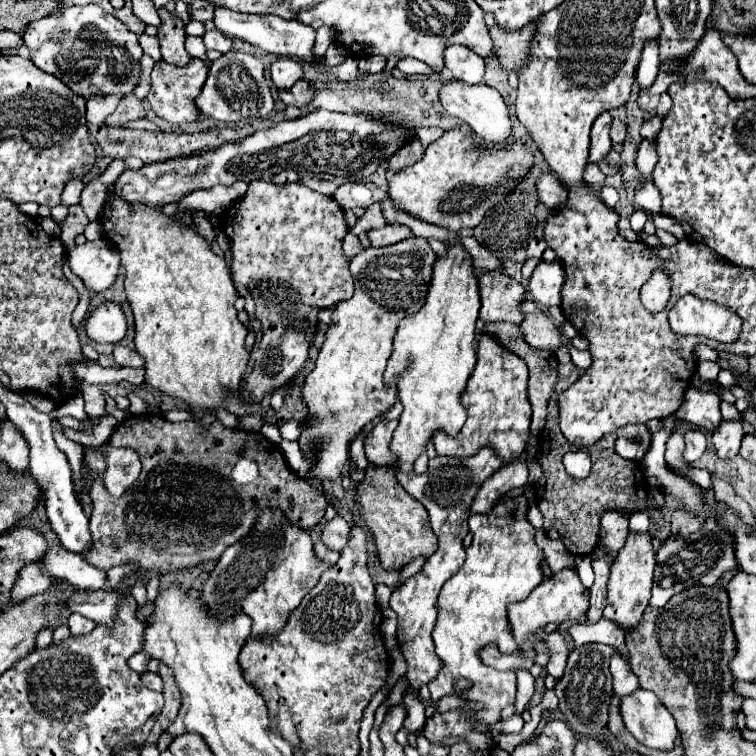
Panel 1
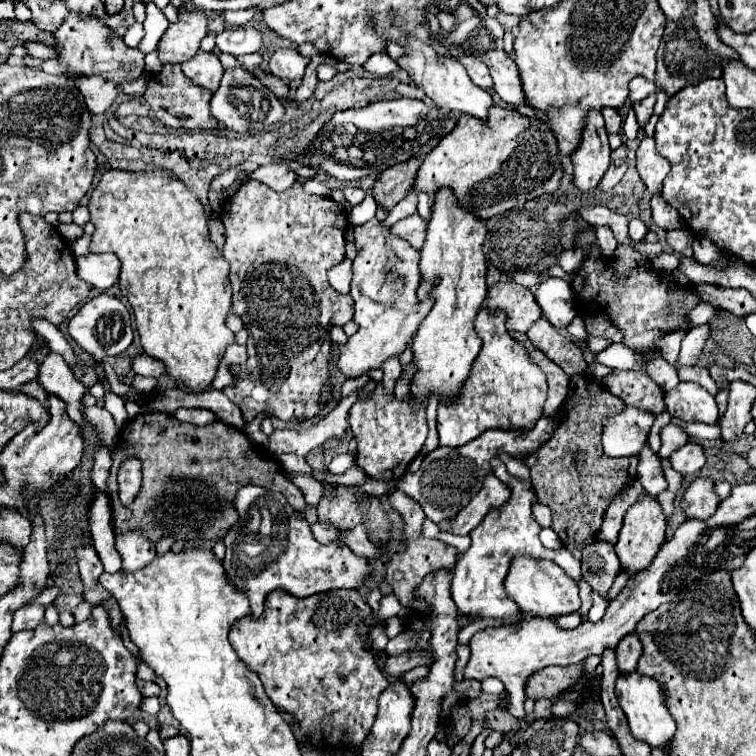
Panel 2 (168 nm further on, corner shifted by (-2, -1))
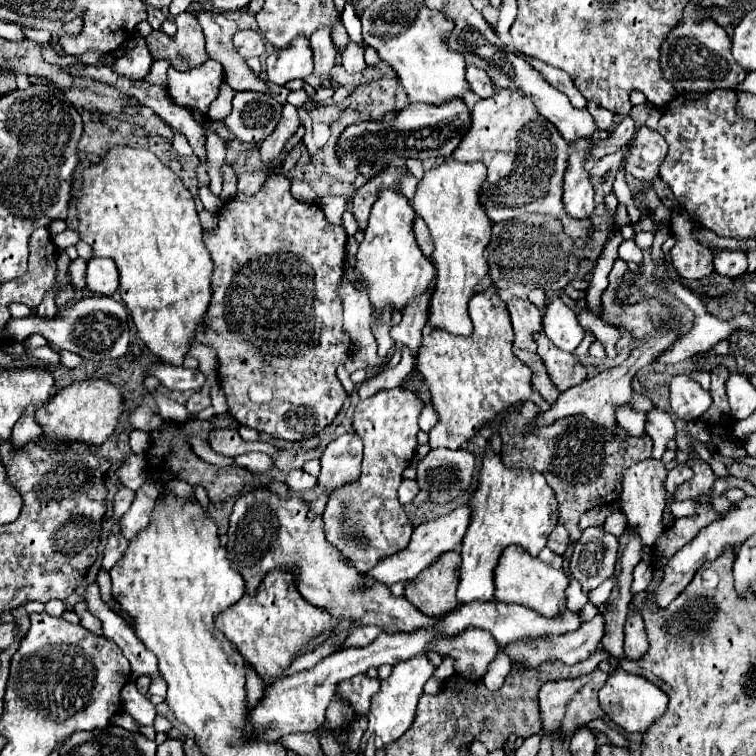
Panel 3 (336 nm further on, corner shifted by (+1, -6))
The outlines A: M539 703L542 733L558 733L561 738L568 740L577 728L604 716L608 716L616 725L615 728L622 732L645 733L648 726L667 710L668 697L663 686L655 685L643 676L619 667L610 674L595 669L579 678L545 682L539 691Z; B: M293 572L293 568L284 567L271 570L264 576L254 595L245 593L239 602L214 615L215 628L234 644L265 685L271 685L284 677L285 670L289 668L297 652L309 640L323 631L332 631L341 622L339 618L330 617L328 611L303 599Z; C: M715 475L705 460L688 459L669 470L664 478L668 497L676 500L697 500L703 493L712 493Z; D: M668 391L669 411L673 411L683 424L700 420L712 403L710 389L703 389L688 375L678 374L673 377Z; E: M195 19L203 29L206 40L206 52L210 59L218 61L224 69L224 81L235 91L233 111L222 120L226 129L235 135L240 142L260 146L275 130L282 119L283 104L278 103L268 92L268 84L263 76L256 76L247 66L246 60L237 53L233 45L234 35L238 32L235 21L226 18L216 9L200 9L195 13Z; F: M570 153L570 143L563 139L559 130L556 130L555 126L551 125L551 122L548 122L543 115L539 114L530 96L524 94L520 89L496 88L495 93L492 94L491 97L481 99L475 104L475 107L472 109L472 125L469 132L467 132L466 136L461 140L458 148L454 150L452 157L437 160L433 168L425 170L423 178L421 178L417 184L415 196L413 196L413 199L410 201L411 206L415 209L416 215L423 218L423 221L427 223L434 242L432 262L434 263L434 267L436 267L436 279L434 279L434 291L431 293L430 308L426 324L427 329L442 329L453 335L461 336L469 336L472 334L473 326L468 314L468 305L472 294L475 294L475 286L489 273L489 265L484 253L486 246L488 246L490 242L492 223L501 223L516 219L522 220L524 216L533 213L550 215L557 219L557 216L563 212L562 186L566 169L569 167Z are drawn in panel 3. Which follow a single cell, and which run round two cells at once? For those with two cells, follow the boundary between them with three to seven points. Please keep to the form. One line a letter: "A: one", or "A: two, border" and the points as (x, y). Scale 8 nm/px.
A: two, border (609, 674), (597, 692), (598, 703), (606, 715)
B: one
C: two, border (686, 463), (691, 471), (691, 477), (676, 491), (675, 497)
D: one
E: two, border (267, 92), (244, 90), (235, 93)
F: two, border (452, 157), (460, 161), (480, 160), (484, 164), (486, 174), (479, 199), (491, 223)

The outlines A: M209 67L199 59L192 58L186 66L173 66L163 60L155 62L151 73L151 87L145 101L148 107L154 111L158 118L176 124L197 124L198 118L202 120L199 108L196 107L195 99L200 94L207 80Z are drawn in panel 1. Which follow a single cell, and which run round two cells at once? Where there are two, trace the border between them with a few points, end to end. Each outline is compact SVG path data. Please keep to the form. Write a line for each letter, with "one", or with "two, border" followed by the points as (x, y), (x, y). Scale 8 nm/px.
A: one

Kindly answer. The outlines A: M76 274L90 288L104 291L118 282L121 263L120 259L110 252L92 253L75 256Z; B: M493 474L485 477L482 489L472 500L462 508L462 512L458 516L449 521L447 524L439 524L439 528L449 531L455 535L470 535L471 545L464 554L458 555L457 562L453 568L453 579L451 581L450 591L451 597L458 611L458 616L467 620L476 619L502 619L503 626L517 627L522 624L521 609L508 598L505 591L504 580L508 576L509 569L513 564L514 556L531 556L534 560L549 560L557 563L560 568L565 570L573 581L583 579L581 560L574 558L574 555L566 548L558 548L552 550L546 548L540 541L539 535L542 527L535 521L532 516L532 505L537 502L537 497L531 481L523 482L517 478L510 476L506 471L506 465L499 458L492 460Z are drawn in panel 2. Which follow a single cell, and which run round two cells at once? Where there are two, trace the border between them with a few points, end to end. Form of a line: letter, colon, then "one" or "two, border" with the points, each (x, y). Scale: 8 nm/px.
A: one
B: two, border (492, 474), (495, 474), (510, 489), (509, 496), (503, 505), (493, 508), (469, 534)

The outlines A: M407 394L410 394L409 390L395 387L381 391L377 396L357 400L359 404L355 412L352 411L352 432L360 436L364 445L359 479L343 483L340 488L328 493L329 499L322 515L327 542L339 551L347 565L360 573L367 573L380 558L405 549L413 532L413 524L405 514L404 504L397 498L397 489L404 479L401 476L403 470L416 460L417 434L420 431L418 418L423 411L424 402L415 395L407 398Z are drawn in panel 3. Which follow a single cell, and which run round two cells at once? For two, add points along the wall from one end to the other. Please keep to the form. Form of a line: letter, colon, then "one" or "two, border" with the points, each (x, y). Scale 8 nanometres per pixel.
A: one

